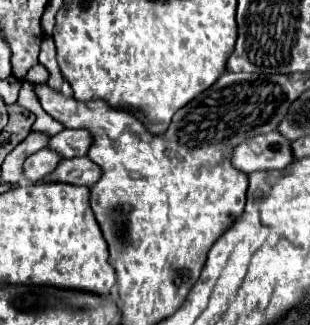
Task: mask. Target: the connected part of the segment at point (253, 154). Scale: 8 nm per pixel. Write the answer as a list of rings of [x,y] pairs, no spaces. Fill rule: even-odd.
[[[278,130],[242,142],[234,148],[232,156],[232,164],[246,174],[256,170],[280,170],[292,160],[292,146]]]

